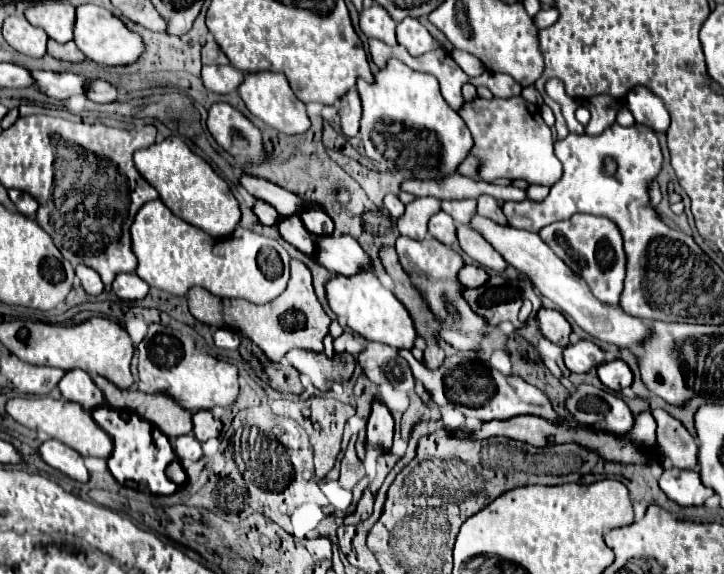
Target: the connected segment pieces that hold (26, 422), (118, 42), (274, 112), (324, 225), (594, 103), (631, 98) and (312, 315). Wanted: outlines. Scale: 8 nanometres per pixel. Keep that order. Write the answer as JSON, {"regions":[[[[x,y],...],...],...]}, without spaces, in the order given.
{"regions":[[[[11,398],[7,402],[7,414],[31,430],[47,432],[51,438],[65,442],[83,456],[109,458],[109,454],[113,452],[113,440],[109,438],[109,434],[105,434],[105,430],[101,430],[101,426],[97,426],[97,422],[93,422],[91,412],[81,404],[53,398]]],[[[95,4],[77,6],[77,18],[75,18],[75,26],[73,26],[73,40],[87,58],[91,58],[99,64],[105,64],[105,66],[131,64],[143,52],[141,36],[131,32],[129,28],[125,28],[125,24],[119,18],[115,18],[109,10],[105,10],[101,6],[95,6]]],[[[257,72],[257,74],[245,74],[243,84],[239,86],[239,96],[249,108],[253,116],[263,120],[267,126],[283,132],[283,134],[303,134],[309,130],[311,122],[305,112],[305,104],[293,94],[289,88],[289,82],[279,72]]],[[[309,204],[309,210],[301,210],[299,218],[305,224],[305,228],[315,236],[333,234],[333,220],[319,204]]],[[[609,96],[589,98],[589,102],[585,102],[585,106],[591,112],[591,122],[585,128],[585,132],[589,132],[589,134],[601,134],[605,128],[609,128],[615,122],[617,110],[621,108],[621,104],[613,102]]],[[[635,86],[633,90],[629,90],[625,102],[635,116],[635,122],[645,124],[655,132],[665,132],[669,128],[671,120],[665,104],[661,102],[661,98],[653,96],[647,86]]],[[[291,260],[291,278],[287,290],[269,304],[259,306],[247,300],[223,300],[205,288],[191,288],[187,292],[187,300],[189,312],[199,322],[209,322],[209,326],[229,326],[231,330],[241,332],[243,336],[251,338],[273,362],[279,362],[291,348],[323,352],[323,338],[327,336],[331,322],[313,292],[309,268],[299,260]]]]}

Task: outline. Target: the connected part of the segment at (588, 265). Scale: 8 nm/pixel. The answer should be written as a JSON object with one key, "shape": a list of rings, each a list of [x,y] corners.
{"shape":[[[575,214],[569,220],[553,222],[541,228],[539,236],[571,270],[575,270],[587,280],[595,298],[609,304],[619,302],[623,280],[625,280],[625,252],[623,252],[623,240],[615,222],[603,216]]]}

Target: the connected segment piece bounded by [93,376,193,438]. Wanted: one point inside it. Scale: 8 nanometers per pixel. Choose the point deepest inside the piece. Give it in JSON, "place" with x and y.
{"place":[172,420]}

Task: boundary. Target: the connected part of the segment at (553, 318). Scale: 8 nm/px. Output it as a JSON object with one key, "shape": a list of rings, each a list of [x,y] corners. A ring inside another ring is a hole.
{"shape":[[[539,310],[539,322],[541,322],[541,332],[545,338],[549,338],[551,342],[559,344],[559,346],[567,346],[569,344],[569,336],[573,332],[571,324],[565,320],[565,316],[559,310]]]}

